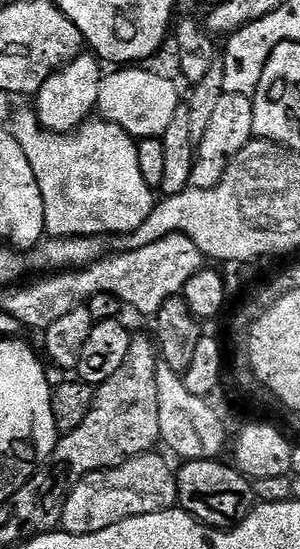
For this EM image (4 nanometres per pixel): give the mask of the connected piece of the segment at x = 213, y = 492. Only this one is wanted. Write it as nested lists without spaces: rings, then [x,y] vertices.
[[[193,458],[185,461],[181,466],[184,467],[178,470],[176,474],[178,502],[197,522],[205,524],[239,524],[256,509],[258,497],[256,498],[256,490],[252,487],[254,485],[253,479],[247,476],[247,474],[241,473],[235,465],[227,466],[224,460]]]

